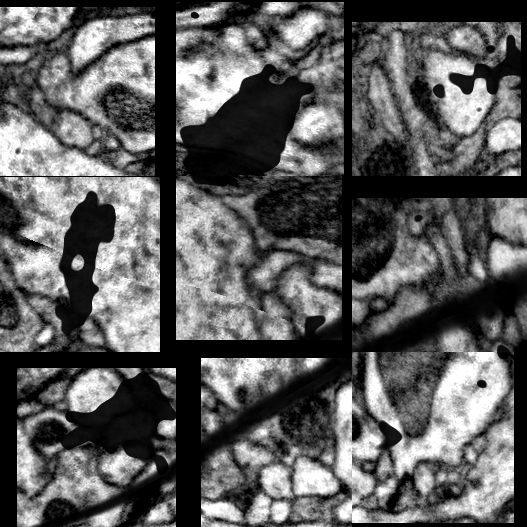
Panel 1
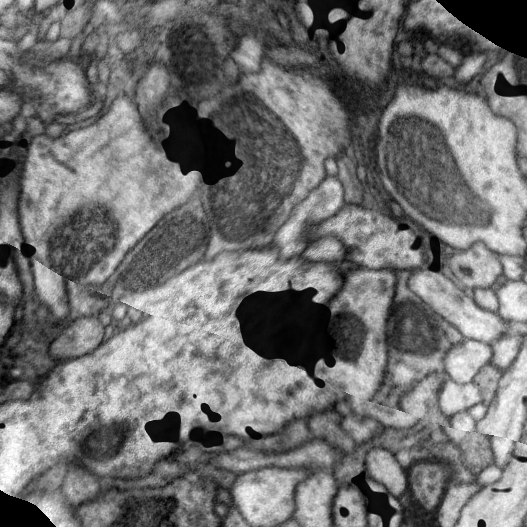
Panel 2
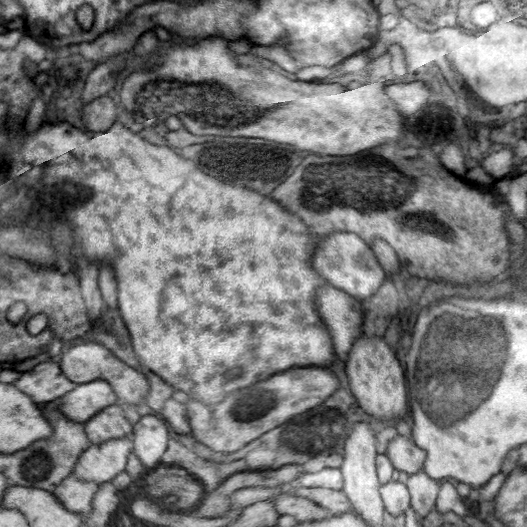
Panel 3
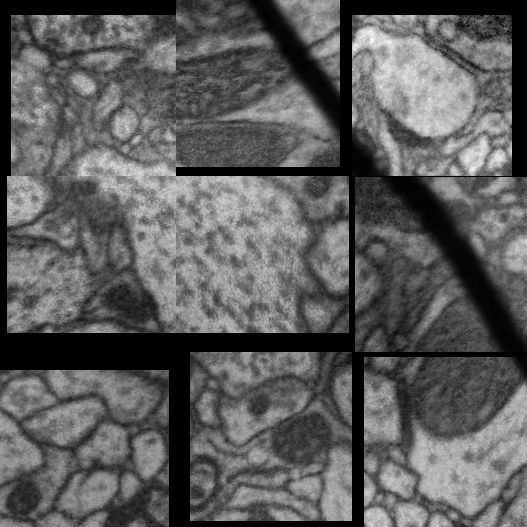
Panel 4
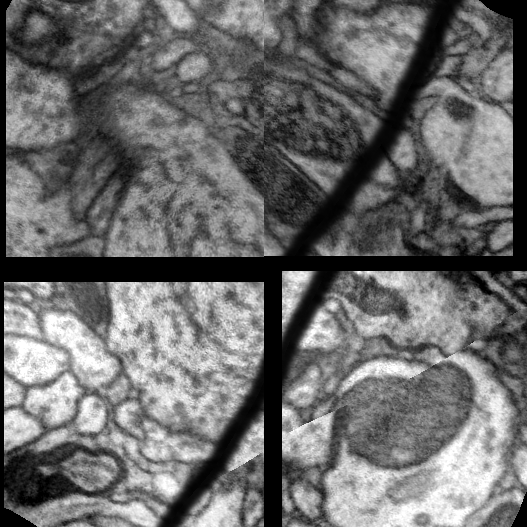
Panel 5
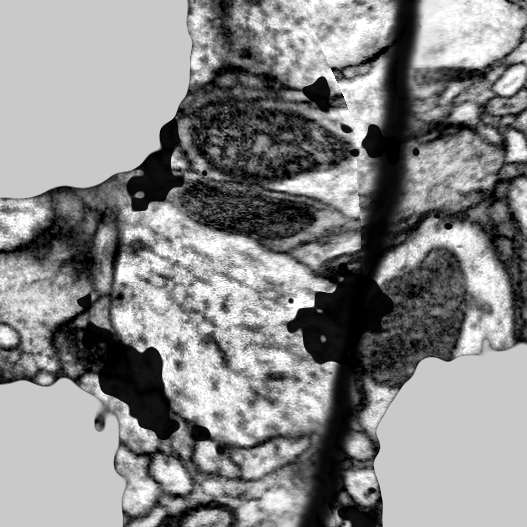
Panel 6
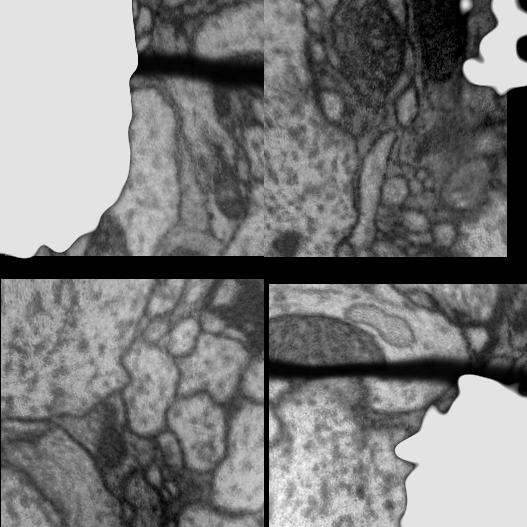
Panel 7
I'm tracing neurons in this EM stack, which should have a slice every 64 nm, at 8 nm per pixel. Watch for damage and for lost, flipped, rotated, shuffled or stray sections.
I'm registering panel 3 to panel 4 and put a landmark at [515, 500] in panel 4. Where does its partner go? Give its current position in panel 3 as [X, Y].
[518, 474]

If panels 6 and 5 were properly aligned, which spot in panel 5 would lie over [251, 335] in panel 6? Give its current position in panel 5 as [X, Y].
[230, 364]

